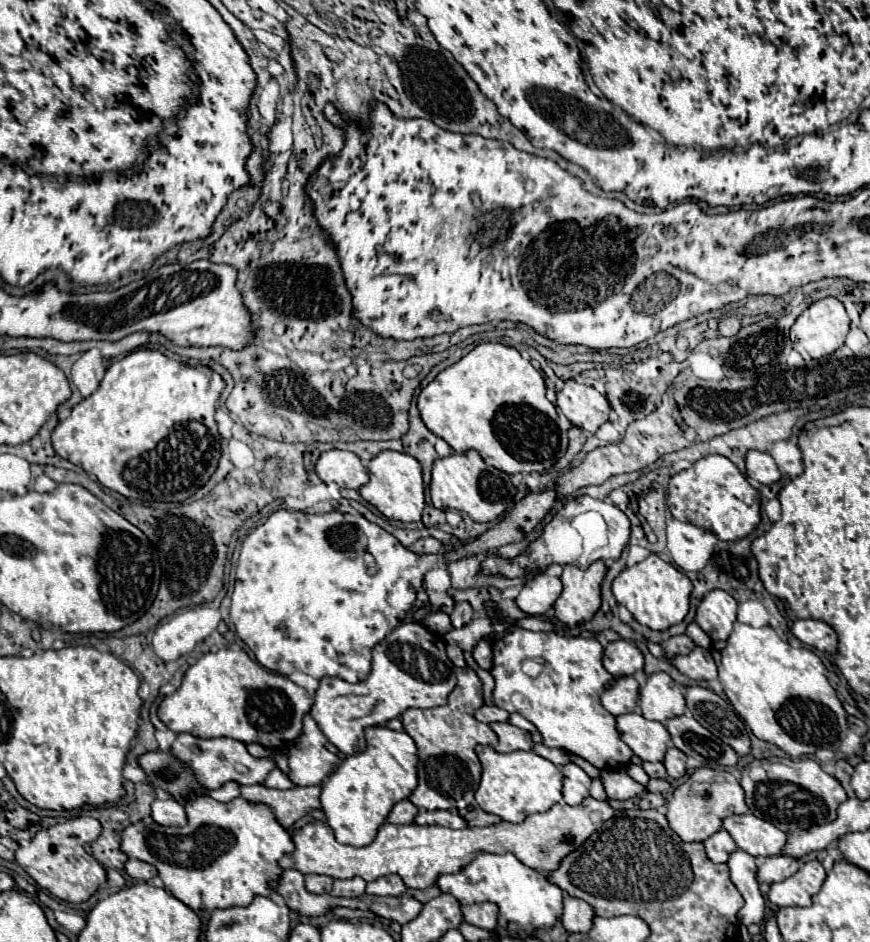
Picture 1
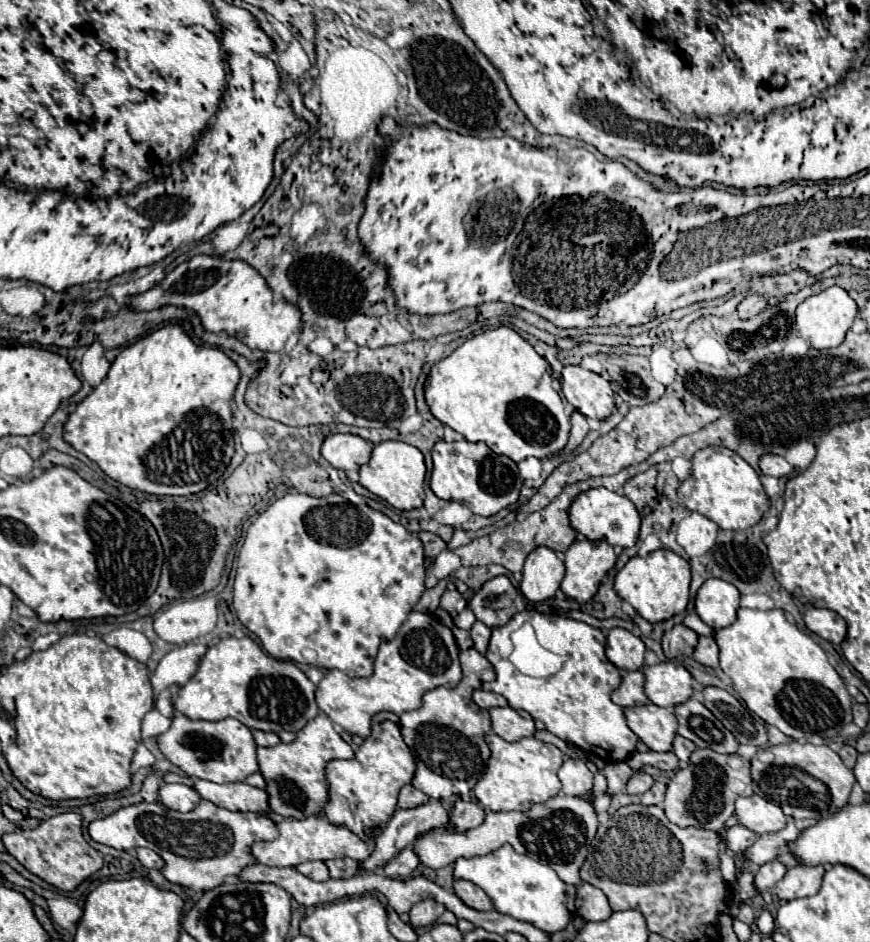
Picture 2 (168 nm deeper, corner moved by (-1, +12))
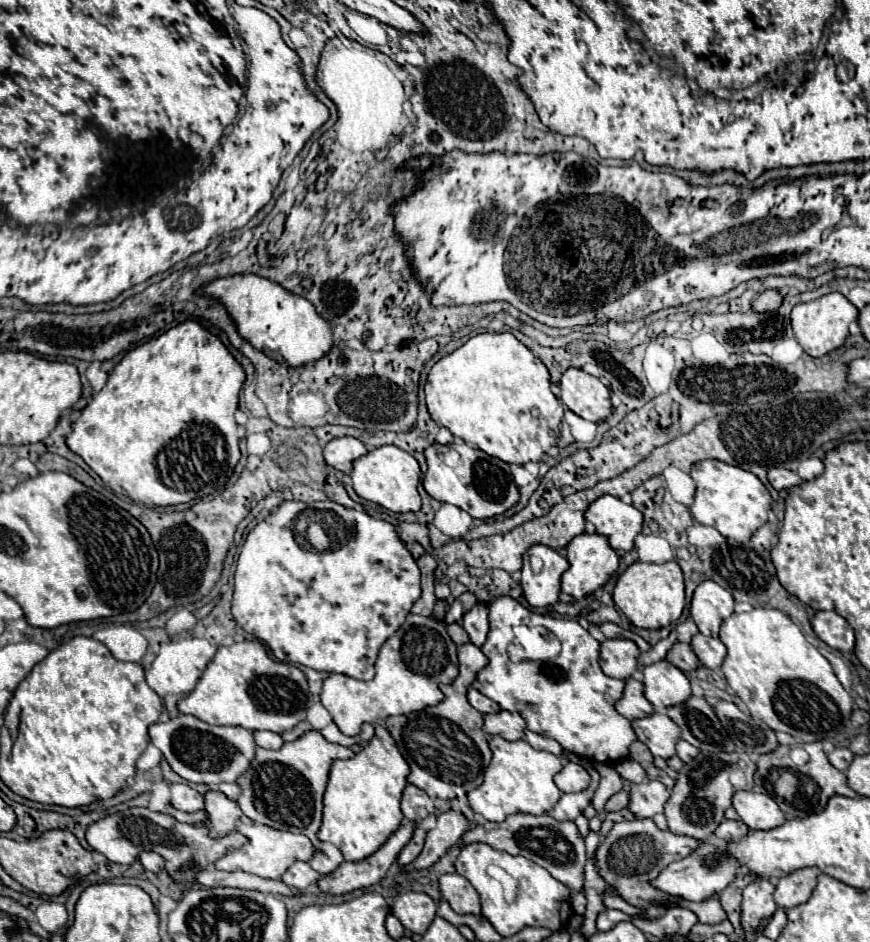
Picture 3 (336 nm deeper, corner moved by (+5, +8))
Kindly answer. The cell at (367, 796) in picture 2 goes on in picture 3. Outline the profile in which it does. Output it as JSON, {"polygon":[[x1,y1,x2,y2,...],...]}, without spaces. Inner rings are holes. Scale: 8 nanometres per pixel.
{"polygon":[[375,725,375,737,365,749,347,761,335,761,331,765,323,797,323,823,317,833,319,841,337,845,345,861,355,863,373,855,403,821,399,803,407,785,407,775,409,765,397,749,393,737,383,725]]}

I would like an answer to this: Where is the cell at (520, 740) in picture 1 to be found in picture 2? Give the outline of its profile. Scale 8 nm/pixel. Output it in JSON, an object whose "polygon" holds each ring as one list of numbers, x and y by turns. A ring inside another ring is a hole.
{"polygon":[[495,707,489,709,489,713,491,713,493,731,505,741,519,741,535,733,535,723,531,715,523,711,515,711,511,707]]}

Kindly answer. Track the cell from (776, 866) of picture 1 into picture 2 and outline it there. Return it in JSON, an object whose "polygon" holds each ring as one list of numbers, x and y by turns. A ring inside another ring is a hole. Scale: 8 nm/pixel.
{"polygon":[[779,861,763,863,763,865,759,867,759,871,755,873,755,887,757,887,757,891,761,893,761,891,767,891,767,889,775,887,775,883,783,879,785,871,787,871,785,865,779,863]]}

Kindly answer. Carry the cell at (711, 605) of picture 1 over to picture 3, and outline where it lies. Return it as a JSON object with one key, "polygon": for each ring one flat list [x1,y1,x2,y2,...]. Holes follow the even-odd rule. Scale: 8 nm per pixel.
{"polygon":[[713,581,697,585,691,601,691,617,703,635,717,637,723,619,733,613,733,595]]}

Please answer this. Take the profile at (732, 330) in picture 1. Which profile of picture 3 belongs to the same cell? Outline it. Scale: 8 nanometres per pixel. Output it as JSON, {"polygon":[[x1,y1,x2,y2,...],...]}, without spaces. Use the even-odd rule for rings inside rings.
{"polygon":[[775,289,763,291,755,301,753,301,753,311,757,313,765,313,765,311,775,311,777,307,781,307,783,303,783,295]]}

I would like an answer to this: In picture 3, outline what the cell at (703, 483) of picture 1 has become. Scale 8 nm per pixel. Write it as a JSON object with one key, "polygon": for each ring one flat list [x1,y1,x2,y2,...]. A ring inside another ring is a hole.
{"polygon":[[707,459,693,465,691,477,697,483,697,493,689,511,697,523,715,527,723,537,737,543,745,543,745,539,751,539,753,531,767,523,767,513,773,499,767,487,753,473,723,461]]}

